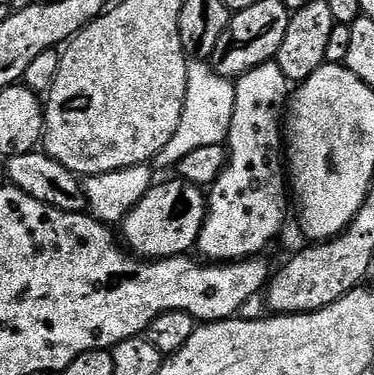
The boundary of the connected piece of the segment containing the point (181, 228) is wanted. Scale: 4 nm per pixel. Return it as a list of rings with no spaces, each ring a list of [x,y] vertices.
[[[173,177],[169,183],[157,182],[125,216],[122,222],[123,242],[133,255],[145,259],[187,255],[199,244],[205,210],[205,192],[193,183],[186,183],[179,177]]]

